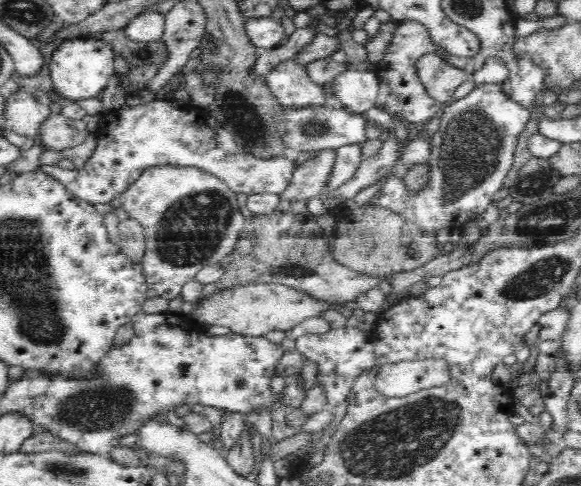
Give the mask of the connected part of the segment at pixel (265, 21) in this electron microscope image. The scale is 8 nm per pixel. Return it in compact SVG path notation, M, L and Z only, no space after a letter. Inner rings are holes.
M274 16L247 18L245 31L252 44L257 46L259 51L275 48L280 40L286 36L282 23L280 23L279 19L274 18Z

